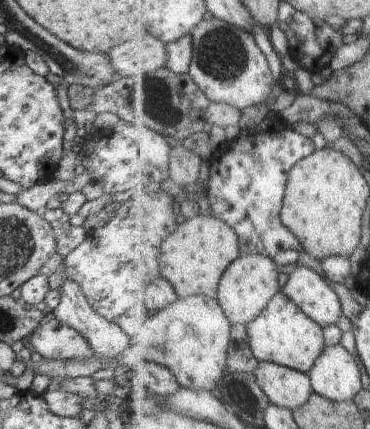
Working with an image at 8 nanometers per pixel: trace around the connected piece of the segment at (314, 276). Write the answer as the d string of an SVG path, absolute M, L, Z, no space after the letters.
M298 267L291 274L284 291L316 322L325 328L338 324L344 316L344 304L340 294L330 286L326 277L316 270Z

